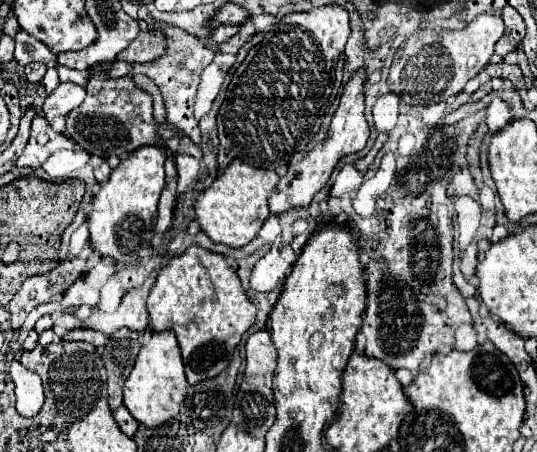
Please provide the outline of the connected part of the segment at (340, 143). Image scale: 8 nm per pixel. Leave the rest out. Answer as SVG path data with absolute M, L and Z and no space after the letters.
M359 67L353 77L349 79L349 83L345 85L345 91L341 95L341 103L331 119L327 137L321 141L321 145L317 145L313 151L309 151L299 163L291 165L287 175L277 183L277 187L273 189L271 197L269 197L269 209L271 215L273 213L283 213L289 211L295 205L309 205L311 197L323 189L329 181L329 175L333 171L333 167L339 163L341 157L361 151L369 139L369 125L365 119L365 67Z

